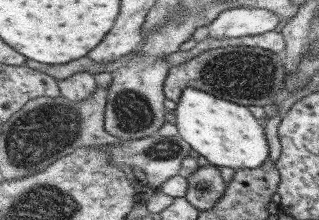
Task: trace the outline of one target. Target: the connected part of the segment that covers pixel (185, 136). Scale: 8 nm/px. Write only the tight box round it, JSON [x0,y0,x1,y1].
[173,88,267,167]

